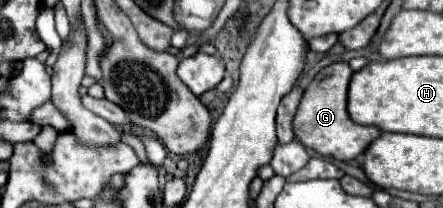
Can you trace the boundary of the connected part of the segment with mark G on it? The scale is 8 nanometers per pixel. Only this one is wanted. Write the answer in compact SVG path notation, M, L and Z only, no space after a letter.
M333 63L321 69L311 85L305 89L301 103L297 107L297 115L293 119L295 137L309 149L317 151L323 157L331 157L337 161L351 161L361 155L379 135L381 129L367 127L351 121L347 113L347 87L353 71L347 63Z

